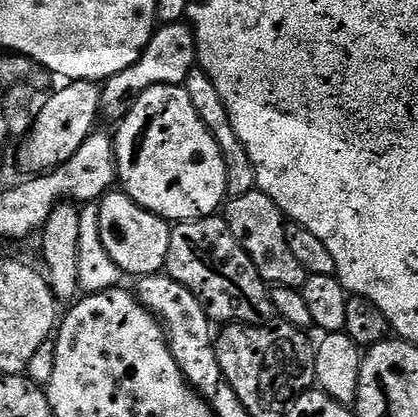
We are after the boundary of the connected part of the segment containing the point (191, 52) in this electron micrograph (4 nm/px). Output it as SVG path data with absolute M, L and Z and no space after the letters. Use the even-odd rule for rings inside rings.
M183 21L163 23L156 28L149 39L141 59L131 67L125 67L117 75L102 82L99 91L99 112L102 120L118 123L133 107L133 103L149 87L158 85L182 85L191 69L197 65L197 47L195 46L195 33L190 24Z

